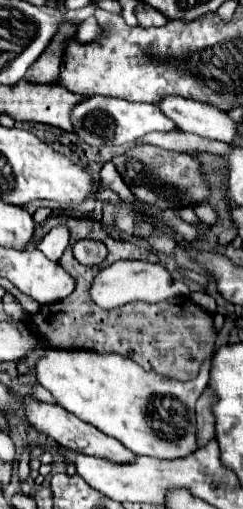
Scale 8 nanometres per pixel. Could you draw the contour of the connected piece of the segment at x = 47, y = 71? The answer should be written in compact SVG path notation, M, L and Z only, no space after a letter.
M63 23L57 31L57 35L53 37L53 41L49 43L49 47L45 49L45 53L29 67L25 79L31 83L55 83L57 73L59 73L59 63L61 63L61 53L63 53L63 43L73 35L73 27L75 23Z

